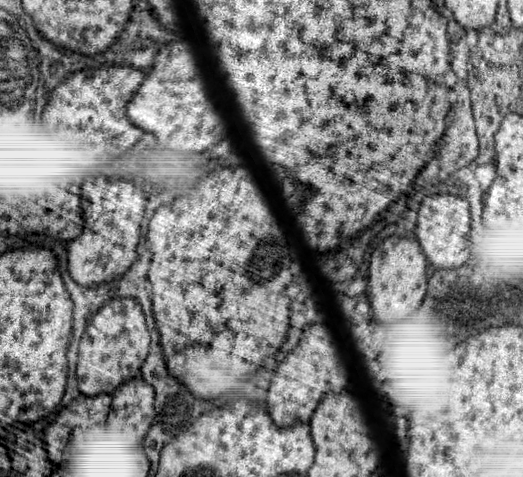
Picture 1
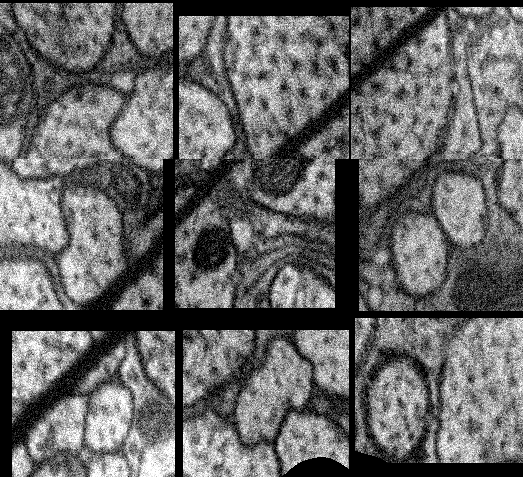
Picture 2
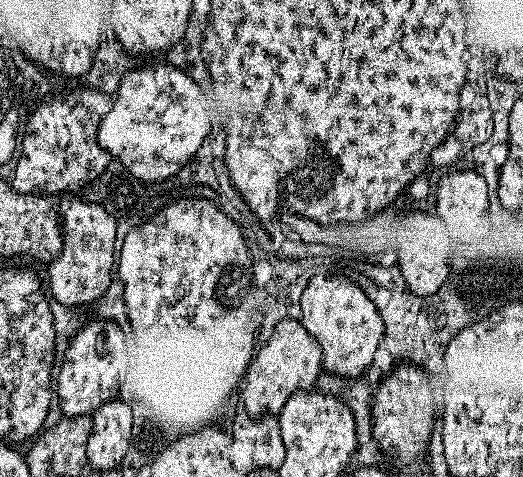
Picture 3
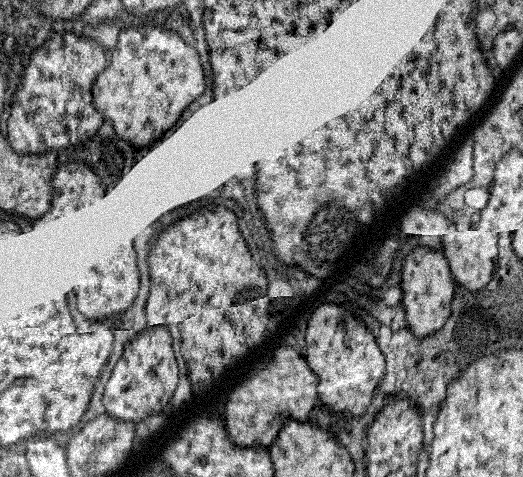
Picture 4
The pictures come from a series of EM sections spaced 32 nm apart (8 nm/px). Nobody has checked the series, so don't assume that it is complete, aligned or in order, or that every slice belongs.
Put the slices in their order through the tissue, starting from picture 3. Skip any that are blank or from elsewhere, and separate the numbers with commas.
3, 1, 2, 4

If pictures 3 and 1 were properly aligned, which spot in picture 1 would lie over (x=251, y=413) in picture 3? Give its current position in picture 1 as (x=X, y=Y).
(x=277, y=416)

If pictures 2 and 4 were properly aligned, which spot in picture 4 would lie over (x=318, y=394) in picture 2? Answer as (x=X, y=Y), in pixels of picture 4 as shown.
(x=321, y=407)

